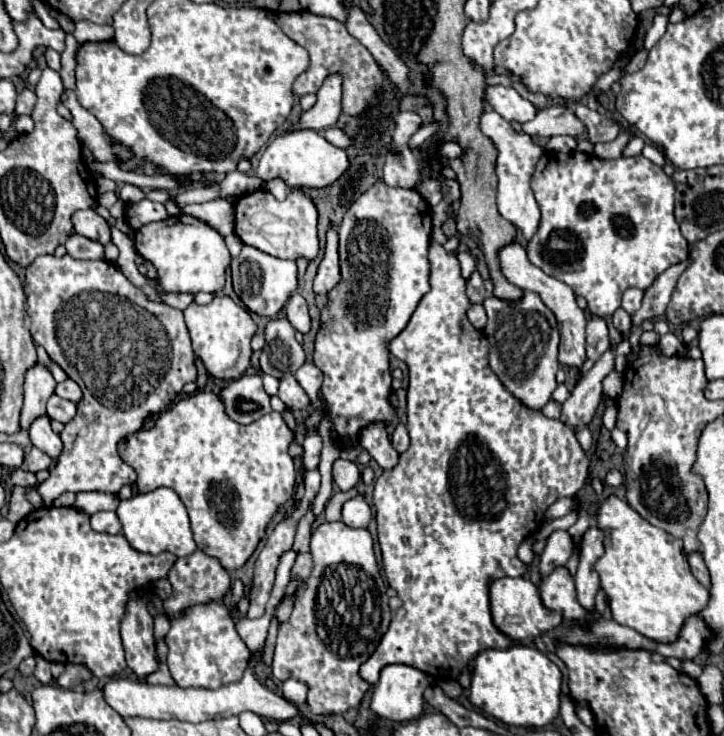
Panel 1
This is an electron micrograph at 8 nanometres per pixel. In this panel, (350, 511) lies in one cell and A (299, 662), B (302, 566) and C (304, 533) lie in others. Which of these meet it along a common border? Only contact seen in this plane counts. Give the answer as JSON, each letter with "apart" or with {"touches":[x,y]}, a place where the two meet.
{"A":{"touches":[350,526]},"B":"apart","C":"apart"}

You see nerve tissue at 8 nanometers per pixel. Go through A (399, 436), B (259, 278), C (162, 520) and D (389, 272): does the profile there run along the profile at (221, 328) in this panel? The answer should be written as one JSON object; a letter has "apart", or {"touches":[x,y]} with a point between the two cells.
{"A":"apart","B":{"touches":[249,310]},"C":"apart","D":"apart"}

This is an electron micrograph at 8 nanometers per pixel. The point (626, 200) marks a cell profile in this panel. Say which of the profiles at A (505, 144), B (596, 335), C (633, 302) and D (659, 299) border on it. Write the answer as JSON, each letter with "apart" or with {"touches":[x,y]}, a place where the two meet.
{"A":{"touches":[534,195]},"B":{"touches":[597,314]},"C":{"touches":[629,288]},"D":{"touches":[664,271]}}

